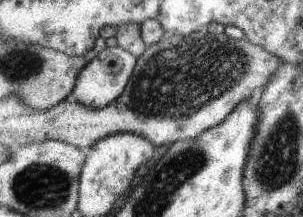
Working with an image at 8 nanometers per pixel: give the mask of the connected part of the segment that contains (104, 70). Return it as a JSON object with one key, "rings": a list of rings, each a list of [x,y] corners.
{"rings":[[[119,46],[107,47],[79,73],[74,92],[68,100],[77,101],[90,107],[103,108],[109,106],[125,92],[127,85],[130,84],[131,77],[134,76],[137,64],[138,58],[131,54],[131,51]]]}

